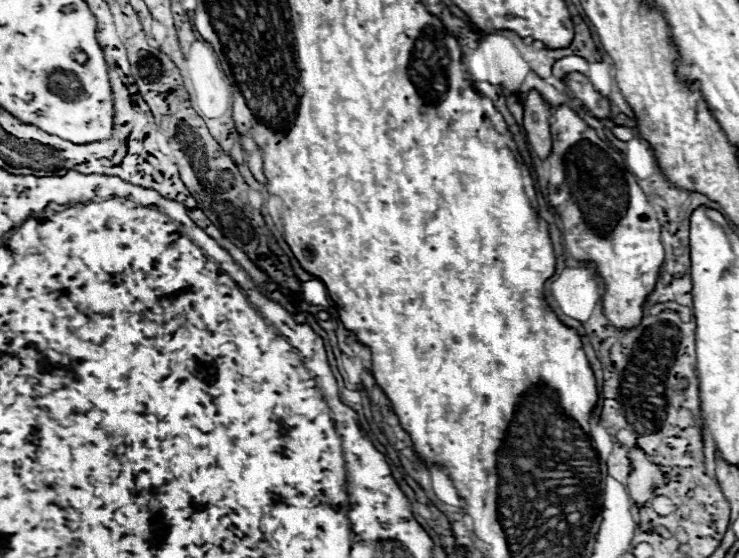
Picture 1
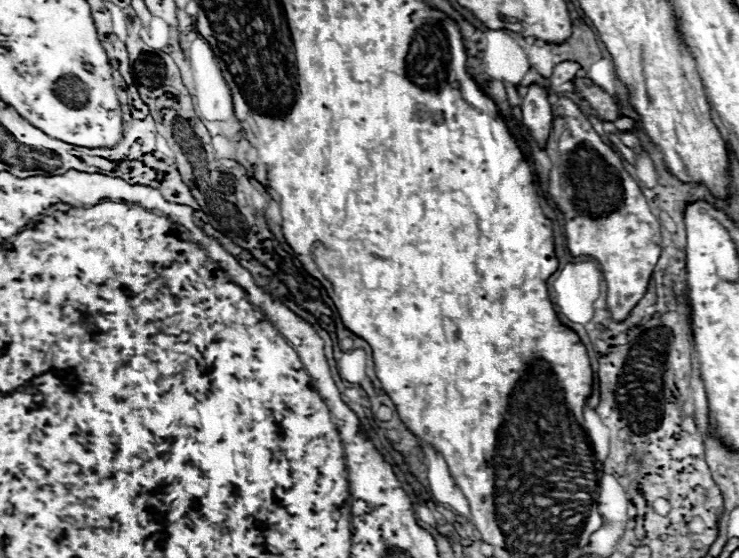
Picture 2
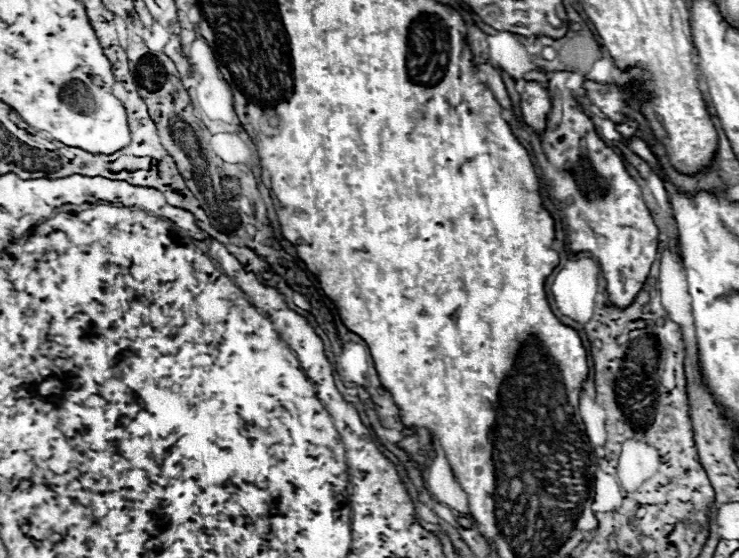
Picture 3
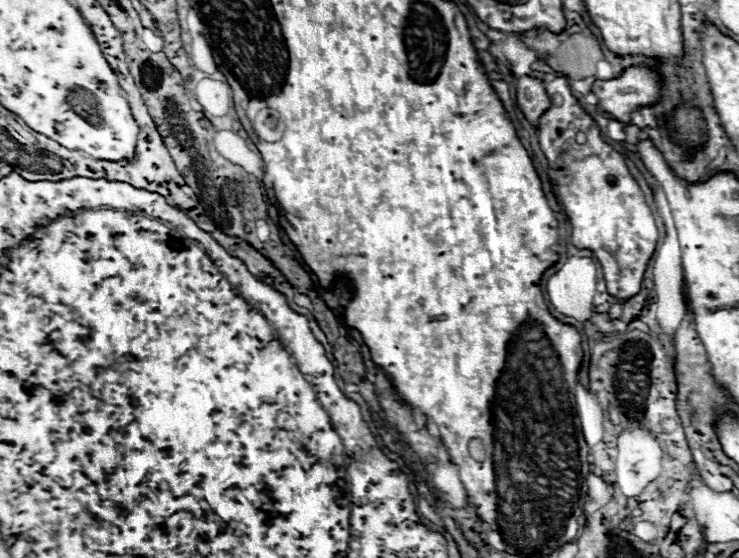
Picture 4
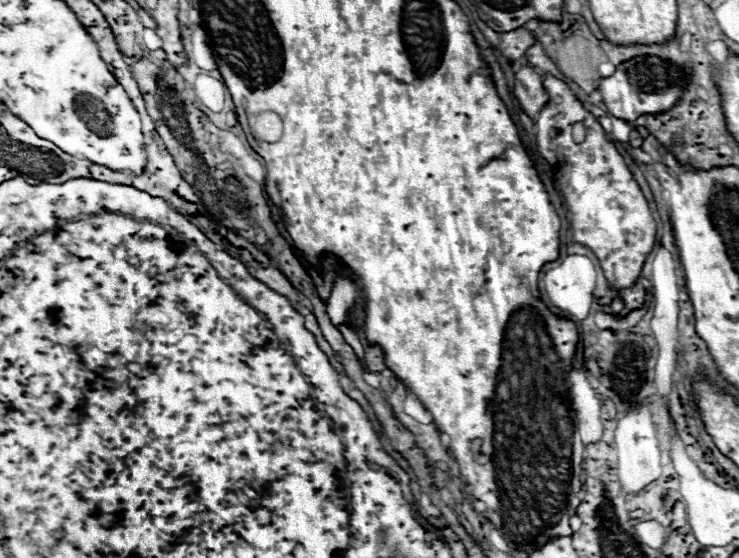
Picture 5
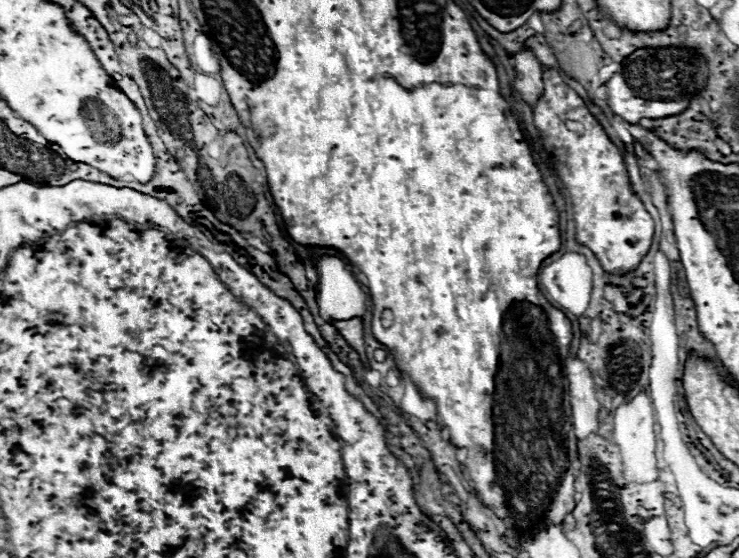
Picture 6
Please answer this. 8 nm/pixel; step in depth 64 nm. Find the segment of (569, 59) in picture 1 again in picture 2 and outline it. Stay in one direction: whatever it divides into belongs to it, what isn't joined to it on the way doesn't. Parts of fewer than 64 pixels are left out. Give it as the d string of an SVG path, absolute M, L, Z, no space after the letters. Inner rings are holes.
M560 62L554 66L552 70L552 76L550 76L550 82L568 82L574 78L574 74L580 70L582 66L578 62Z

